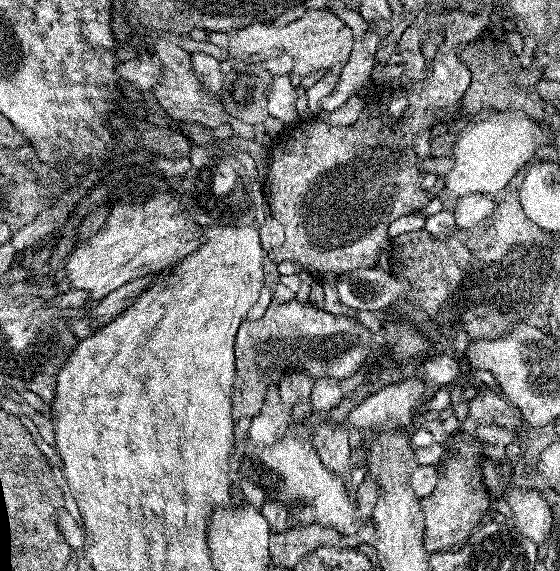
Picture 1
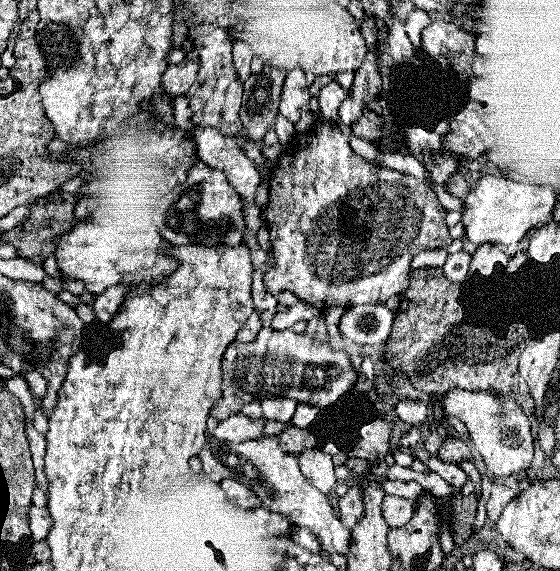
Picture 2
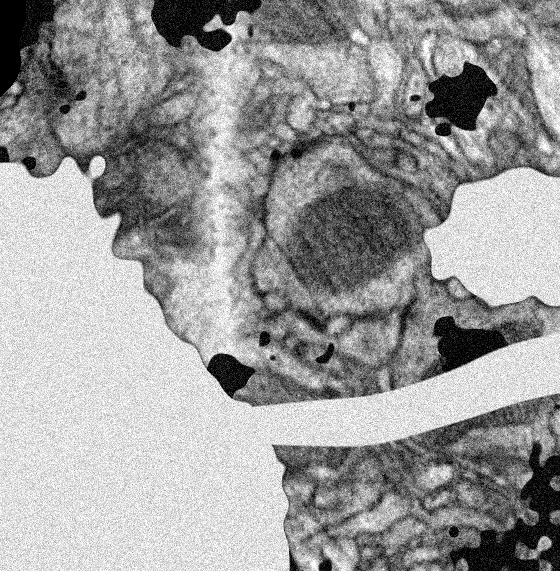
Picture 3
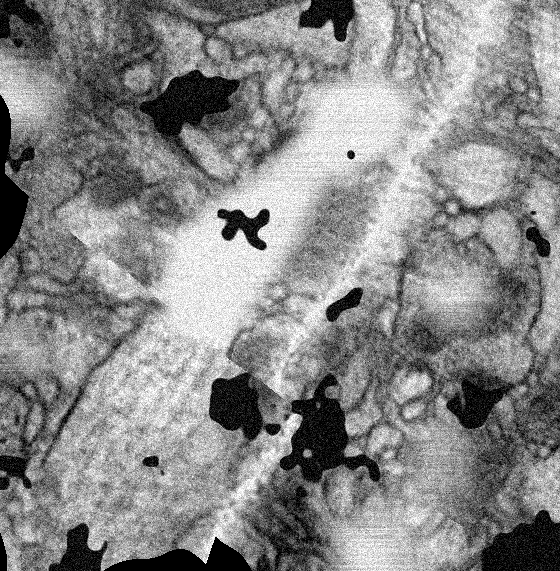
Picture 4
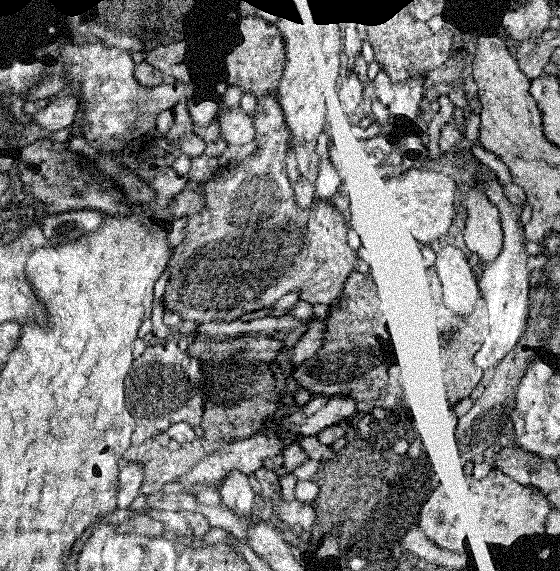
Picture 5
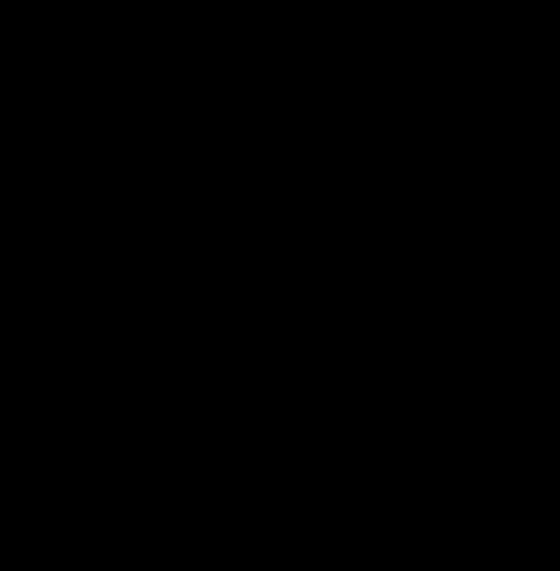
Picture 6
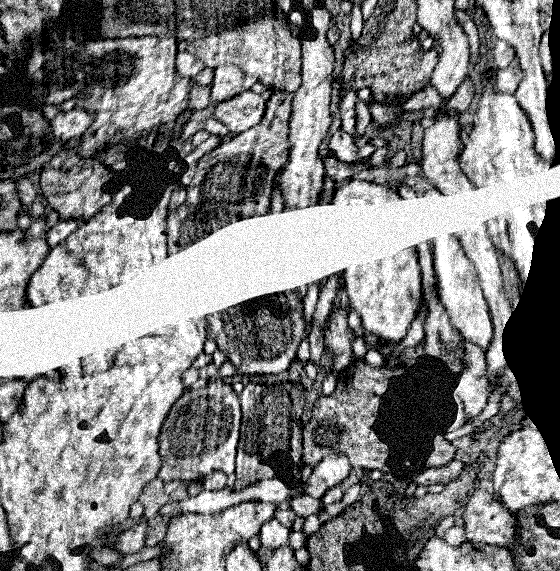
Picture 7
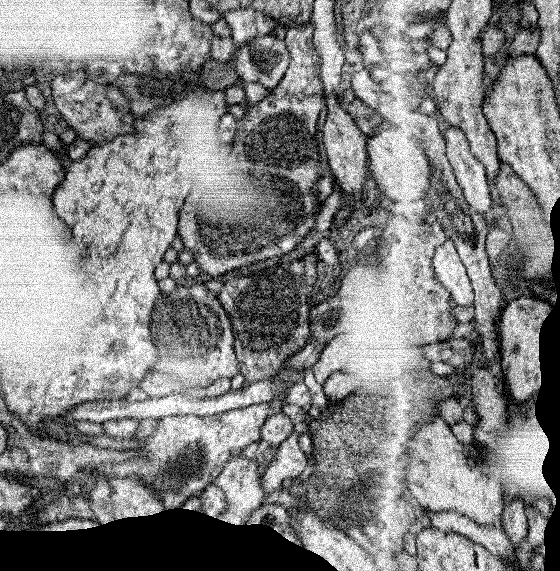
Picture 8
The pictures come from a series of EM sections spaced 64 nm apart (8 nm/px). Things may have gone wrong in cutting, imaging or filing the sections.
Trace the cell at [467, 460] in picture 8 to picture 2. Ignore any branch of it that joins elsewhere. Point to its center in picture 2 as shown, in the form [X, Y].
[553, 524]

